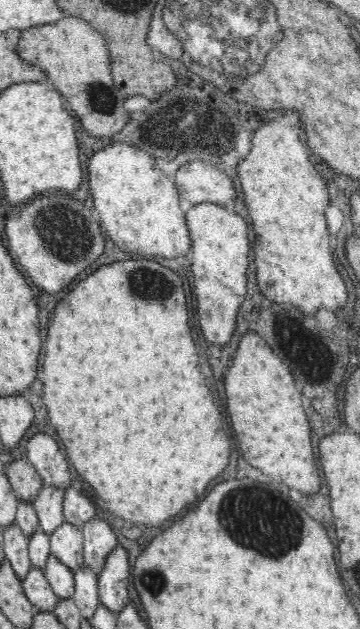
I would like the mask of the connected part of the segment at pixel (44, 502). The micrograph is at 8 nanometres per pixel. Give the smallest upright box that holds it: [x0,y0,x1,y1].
[34,484,64,535]

